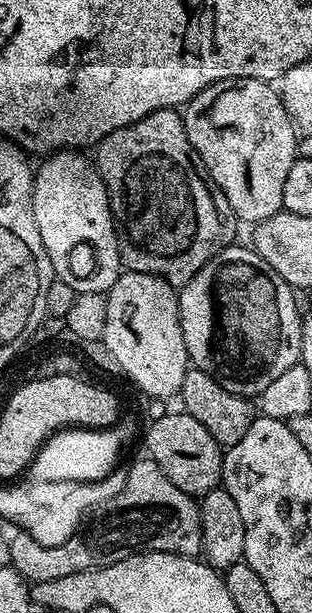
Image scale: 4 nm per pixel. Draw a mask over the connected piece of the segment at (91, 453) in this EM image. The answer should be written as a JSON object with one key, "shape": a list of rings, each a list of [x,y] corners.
{"shape":[[[124,421],[116,422],[106,429],[64,429],[55,432],[35,454],[35,460],[25,472],[25,479],[28,484],[37,482],[93,482],[95,480],[106,480],[106,475],[115,467],[115,462],[119,459],[119,450],[123,447],[123,442],[131,435],[131,427]]]}

